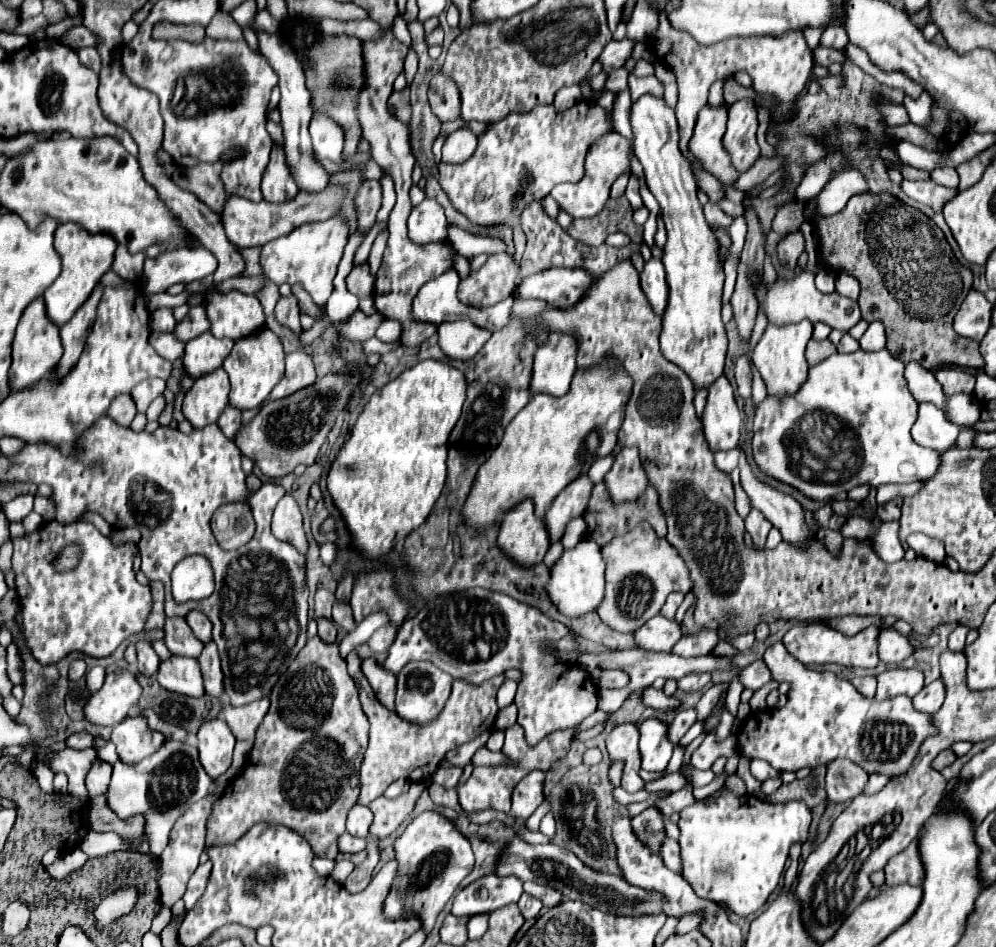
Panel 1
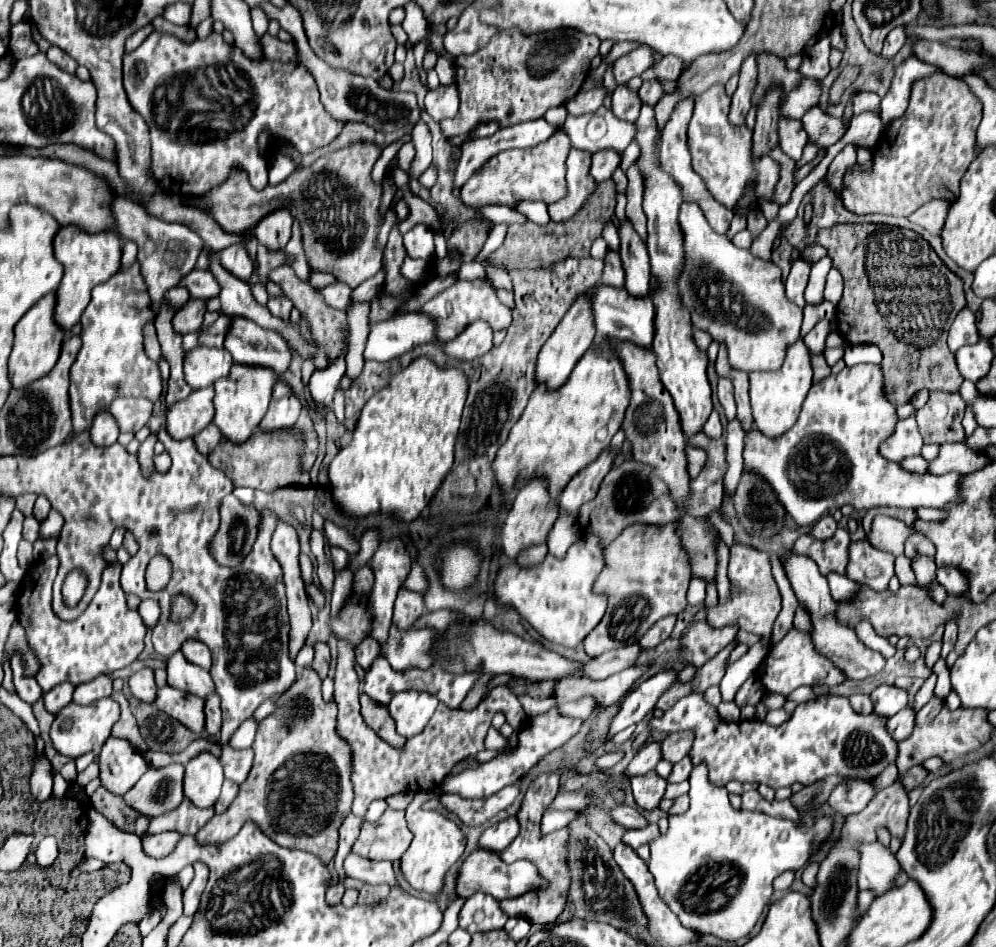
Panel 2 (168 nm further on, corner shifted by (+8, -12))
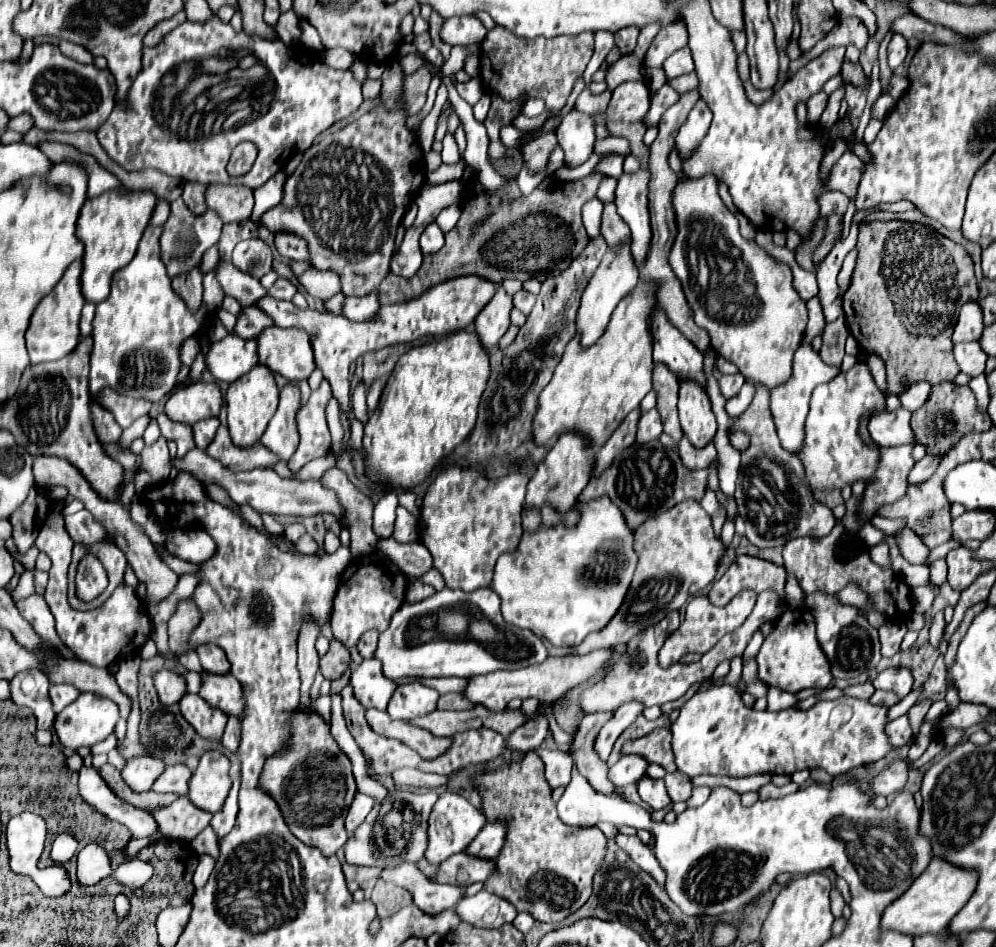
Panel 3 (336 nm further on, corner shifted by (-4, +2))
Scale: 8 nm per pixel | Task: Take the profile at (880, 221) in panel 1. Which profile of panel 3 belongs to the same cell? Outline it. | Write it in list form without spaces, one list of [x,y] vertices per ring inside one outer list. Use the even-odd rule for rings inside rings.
[[[900,220],[862,224],[856,248],[858,262],[850,288],[842,296],[844,318],[850,334],[858,340],[860,348],[884,360],[888,394],[900,394],[918,380],[926,380],[930,384],[954,380],[958,374],[958,366],[952,360],[954,318],[966,302],[978,298],[974,264],[968,252],[930,226]]]

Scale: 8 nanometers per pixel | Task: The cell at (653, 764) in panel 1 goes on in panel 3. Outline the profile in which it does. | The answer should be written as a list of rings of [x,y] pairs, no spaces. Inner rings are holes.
[[[644,776],[638,784],[638,794],[652,810],[662,810],[670,804],[670,796],[666,792],[664,780],[650,780]]]

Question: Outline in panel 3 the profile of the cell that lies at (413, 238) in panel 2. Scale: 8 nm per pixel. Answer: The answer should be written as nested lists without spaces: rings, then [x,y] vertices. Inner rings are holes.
[[[436,224],[426,226],[426,230],[420,236],[420,248],[424,254],[434,254],[444,246],[444,234]]]

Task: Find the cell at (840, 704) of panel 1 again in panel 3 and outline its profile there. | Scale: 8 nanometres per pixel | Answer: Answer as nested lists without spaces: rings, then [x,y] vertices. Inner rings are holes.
[[[704,682],[702,684],[702,688],[694,694],[694,698],[690,698],[684,706],[682,706],[682,710],[680,710],[680,716],[678,716],[678,720],[670,726],[670,730],[672,730],[672,752],[674,752],[674,762],[676,762],[676,766],[678,766],[678,770],[680,772],[684,772],[688,778],[694,778],[694,776],[700,776],[700,774],[718,774],[718,776],[750,776],[750,774],[794,774],[796,770],[804,770],[804,768],[822,768],[822,770],[826,770],[828,774],[832,774],[832,776],[838,776],[838,774],[844,774],[844,772],[848,772],[848,770],[852,770],[852,768],[856,768],[856,766],[862,766],[862,764],[870,764],[870,762],[876,762],[876,760],[880,760],[880,758],[884,758],[890,750],[892,750],[892,746],[890,746],[890,742],[888,742],[888,738],[886,738],[886,732],[884,732],[884,724],[886,724],[886,706],[874,706],[874,704],[870,704],[868,700],[858,700],[858,698],[838,698],[838,700],[832,700],[832,702],[818,702],[816,706],[812,706],[810,710],[796,710],[796,708],[792,708],[792,710],[782,710],[782,712],[770,712],[770,710],[764,710],[764,712],[758,712],[758,710],[754,710],[754,708],[746,708],[744,706],[744,702],[742,698],[740,698],[740,692],[734,688],[734,686],[730,686],[730,684],[722,684],[722,686],[712,686],[710,682]],[[838,704],[844,704],[844,706],[848,706],[850,710],[852,710],[852,716],[850,716],[850,720],[848,722],[844,722],[840,728],[836,728],[836,730],[832,730],[830,728],[830,712],[838,706]]]

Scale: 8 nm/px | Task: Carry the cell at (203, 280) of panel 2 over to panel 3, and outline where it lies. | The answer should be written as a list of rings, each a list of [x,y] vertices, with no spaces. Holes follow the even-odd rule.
[[[220,262],[218,280],[222,284],[224,294],[236,298],[242,306],[254,306],[258,300],[266,296],[266,288],[262,288],[262,284],[256,278],[250,278],[250,274],[234,270],[230,262]]]

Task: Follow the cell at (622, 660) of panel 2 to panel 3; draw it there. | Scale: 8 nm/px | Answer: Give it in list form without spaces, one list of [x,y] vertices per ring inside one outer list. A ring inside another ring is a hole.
[[[596,650],[586,656],[564,656],[564,658],[546,658],[538,666],[528,666],[522,670],[496,670],[484,676],[470,676],[466,690],[462,692],[472,704],[478,702],[486,706],[492,712],[502,712],[506,704],[512,698],[537,698],[540,701],[552,702],[566,690],[574,688],[576,684],[588,680],[596,672],[602,672],[606,668],[606,662],[610,662],[612,652],[610,650]]]

